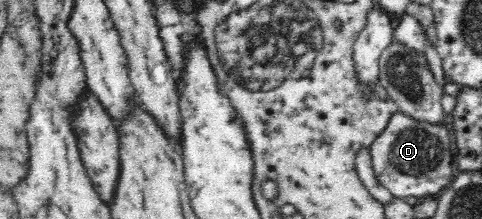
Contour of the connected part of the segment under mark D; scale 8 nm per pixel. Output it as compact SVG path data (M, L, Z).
M395 113L388 127L369 147L370 163L376 178L394 197L437 196L453 181L453 141L445 125L417 123L404 113Z

